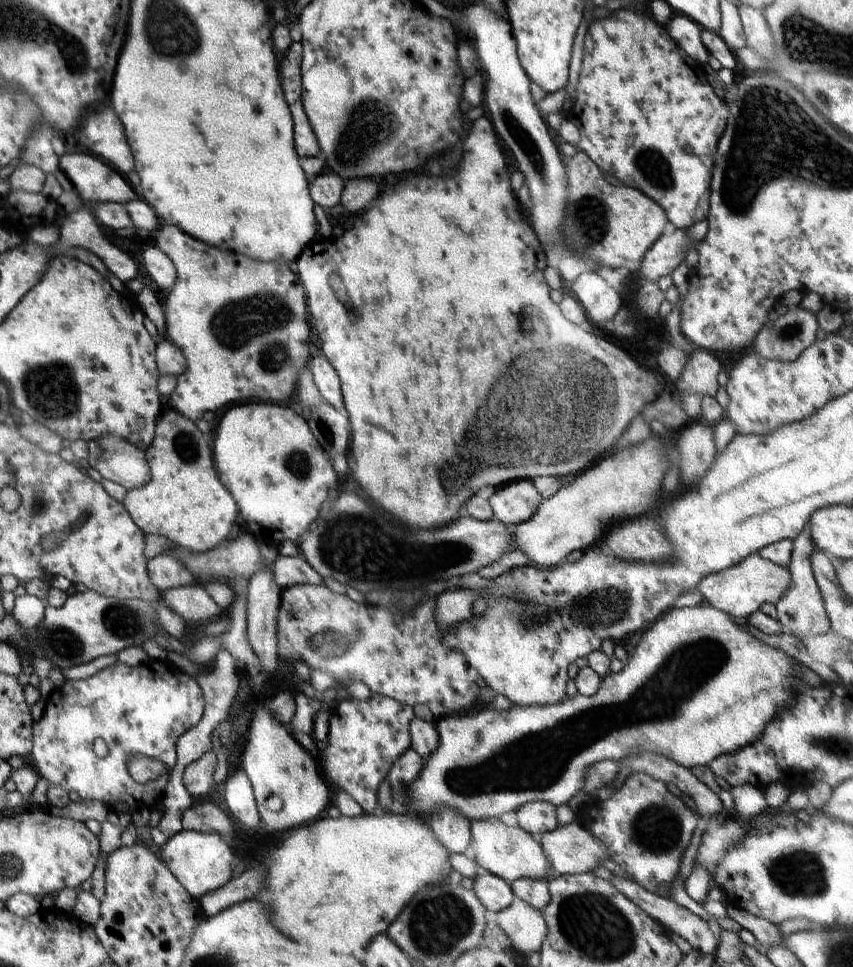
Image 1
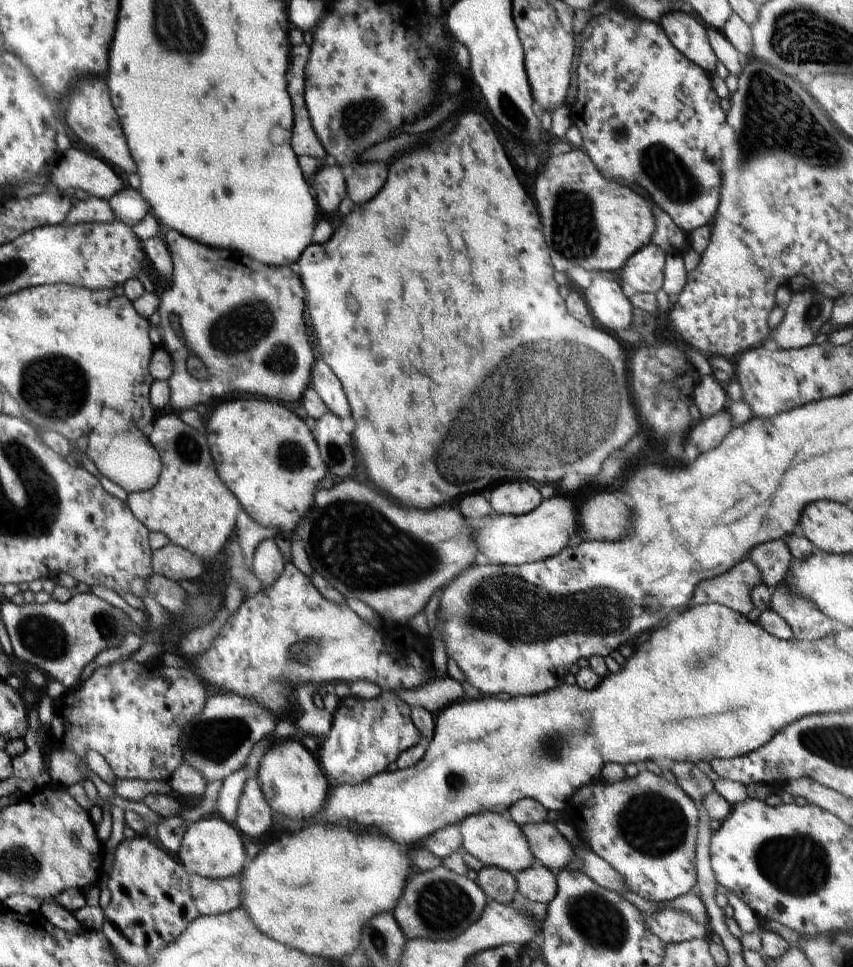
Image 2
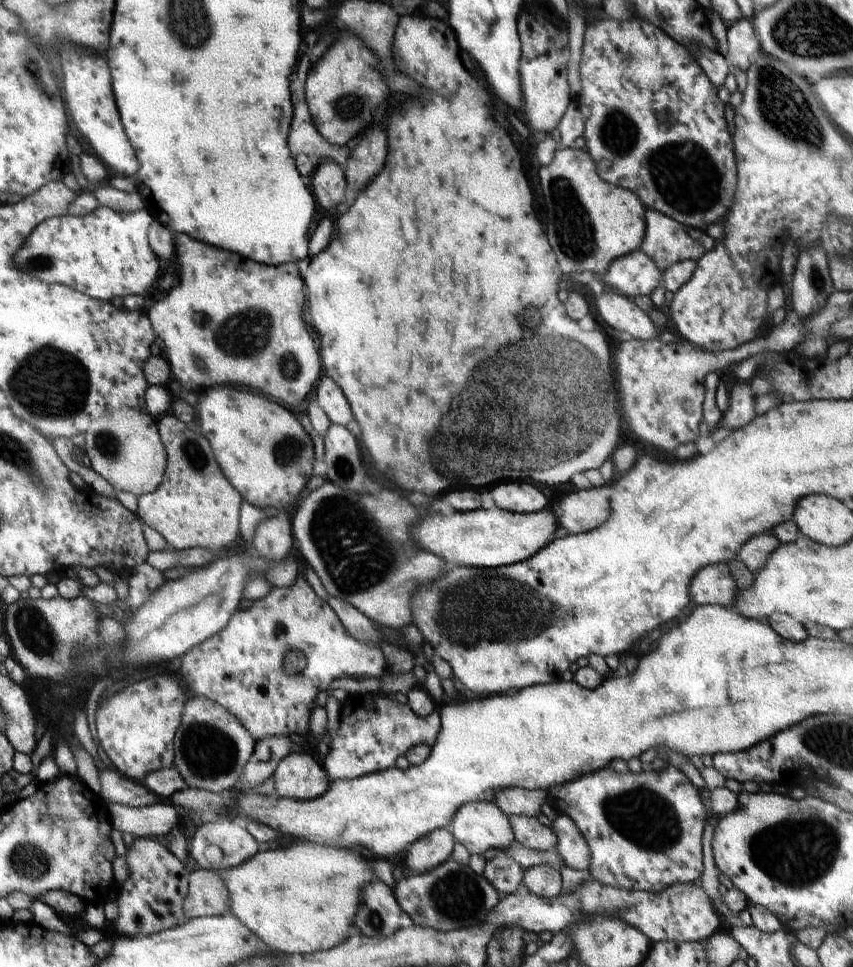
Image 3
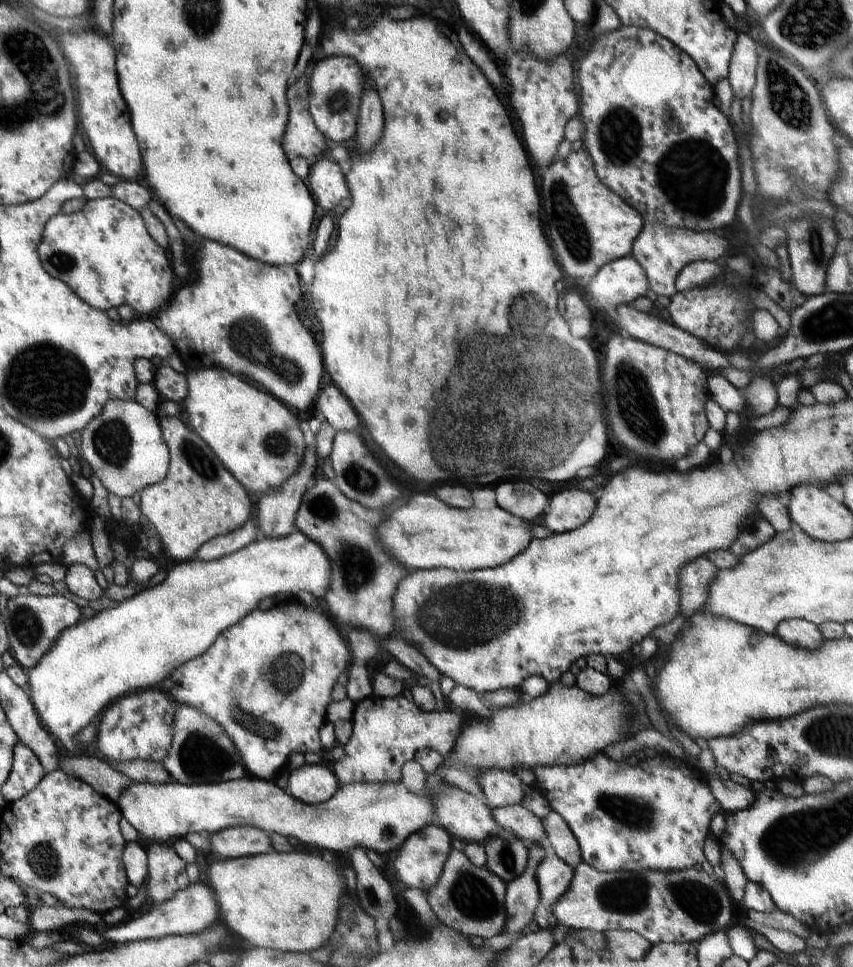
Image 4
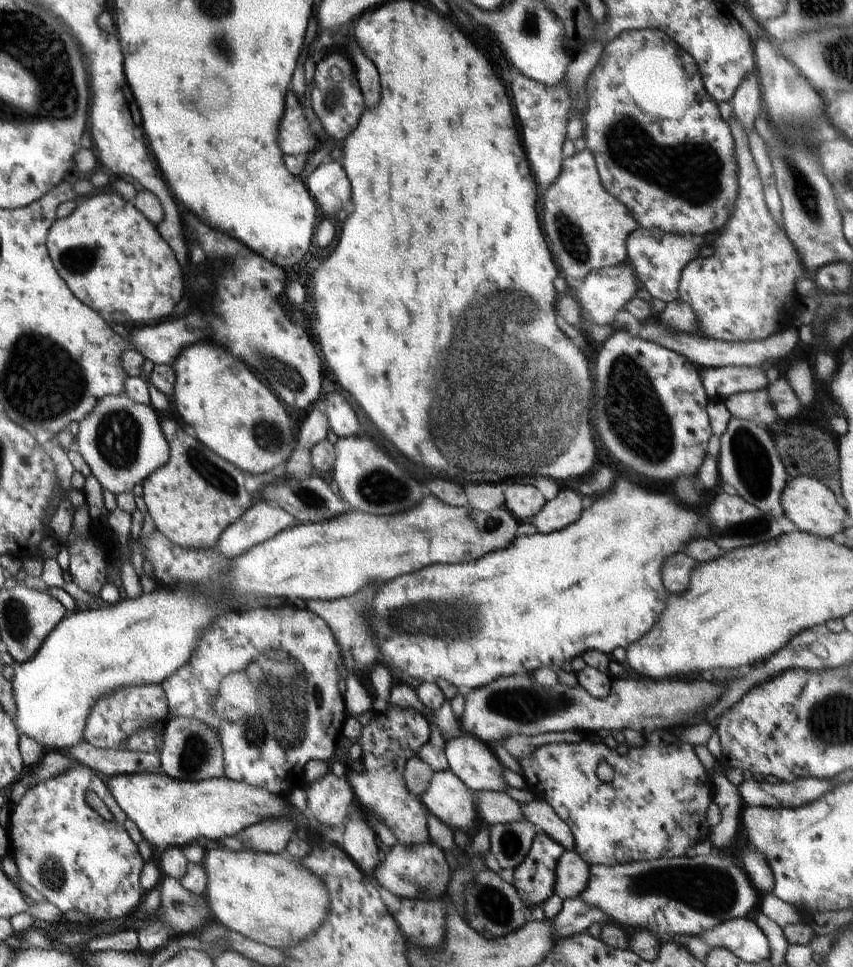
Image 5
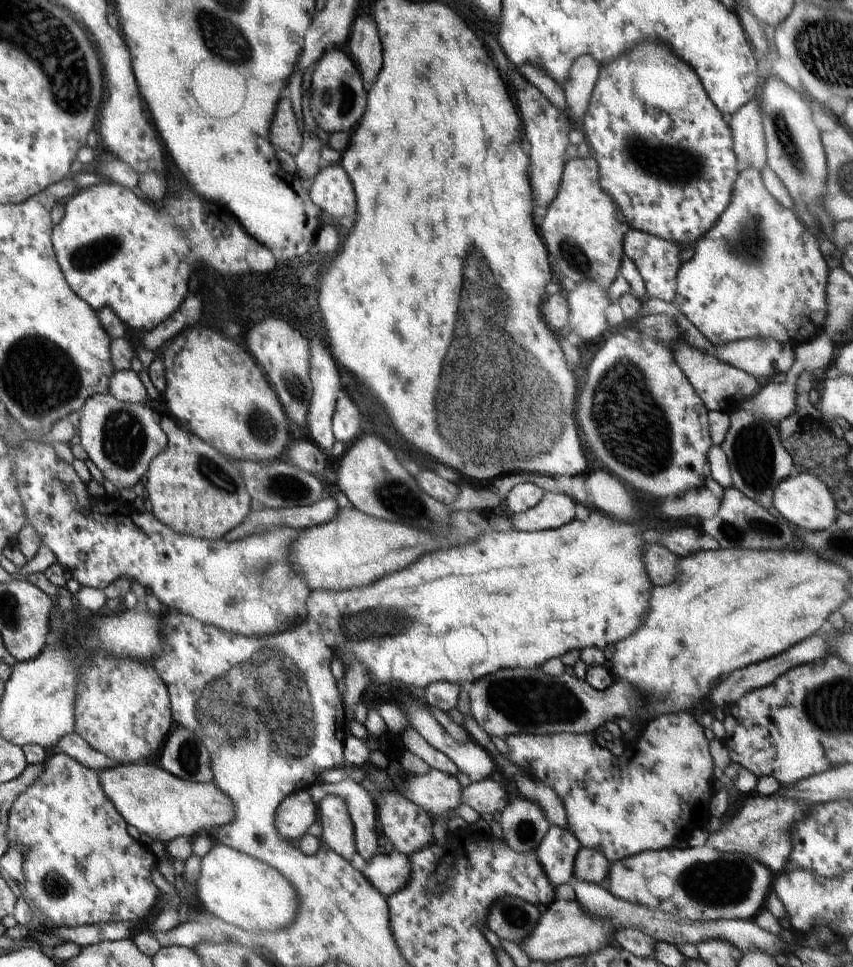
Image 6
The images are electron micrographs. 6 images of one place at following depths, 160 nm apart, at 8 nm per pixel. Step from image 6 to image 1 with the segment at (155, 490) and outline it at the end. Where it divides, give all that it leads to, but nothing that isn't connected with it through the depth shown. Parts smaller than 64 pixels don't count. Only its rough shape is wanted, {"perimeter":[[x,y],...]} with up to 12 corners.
{"perimeter":[[158,417],[150,480],[123,505],[191,553],[229,538],[239,508],[206,434]]}

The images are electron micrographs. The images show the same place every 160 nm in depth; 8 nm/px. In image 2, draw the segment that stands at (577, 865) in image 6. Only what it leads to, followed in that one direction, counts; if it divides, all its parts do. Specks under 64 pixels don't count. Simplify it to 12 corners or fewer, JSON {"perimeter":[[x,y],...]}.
{"perimeter":[[535,866],[514,873],[518,892],[548,905],[556,898],[556,877]]}

